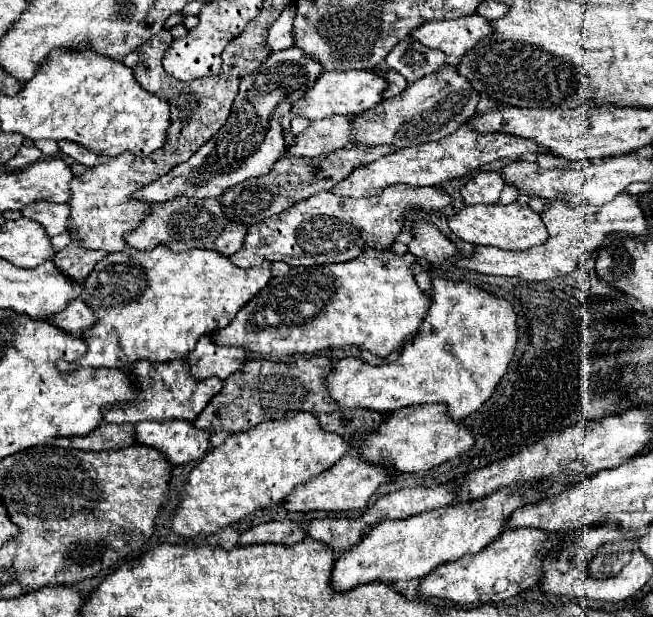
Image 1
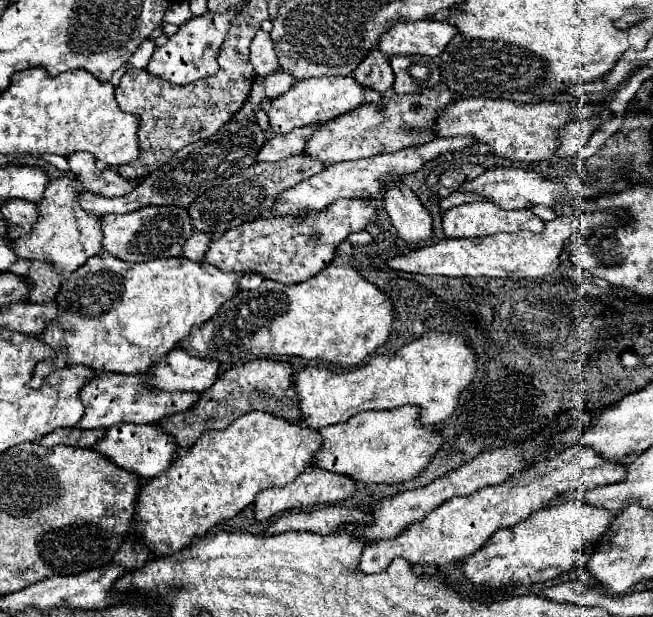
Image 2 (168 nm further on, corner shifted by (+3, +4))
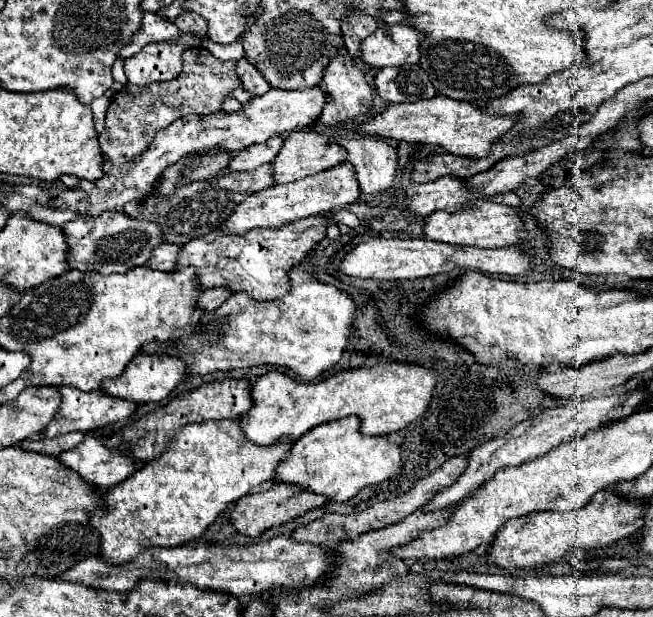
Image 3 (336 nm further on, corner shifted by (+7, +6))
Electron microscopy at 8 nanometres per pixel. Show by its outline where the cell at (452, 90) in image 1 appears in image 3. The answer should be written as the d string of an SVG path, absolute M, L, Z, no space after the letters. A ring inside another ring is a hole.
M318 131L286 133L284 147L274 159L276 183L290 183L326 171L346 159L346 149Z

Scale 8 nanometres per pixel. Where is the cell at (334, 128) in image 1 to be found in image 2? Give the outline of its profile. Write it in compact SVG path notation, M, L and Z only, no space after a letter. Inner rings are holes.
M298 127L296 131L290 131L288 135L276 135L264 143L260 153L256 155L256 161L280 161L288 159L292 155L302 155L306 141L312 137L312 133L318 127Z

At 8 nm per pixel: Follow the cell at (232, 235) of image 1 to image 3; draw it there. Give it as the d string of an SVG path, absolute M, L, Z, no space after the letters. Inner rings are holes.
M164 243L160 247L156 247L152 251L152 257L150 257L150 267L156 267L156 269L174 269L176 263L178 263L178 255L180 255L182 247L180 245L174 245L174 243Z

